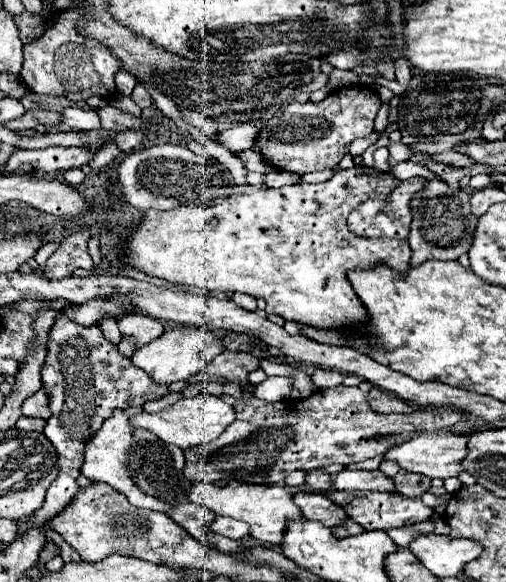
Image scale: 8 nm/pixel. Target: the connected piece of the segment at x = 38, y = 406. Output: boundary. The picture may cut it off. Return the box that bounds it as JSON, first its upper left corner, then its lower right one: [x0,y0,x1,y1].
[21,386,51,418]

